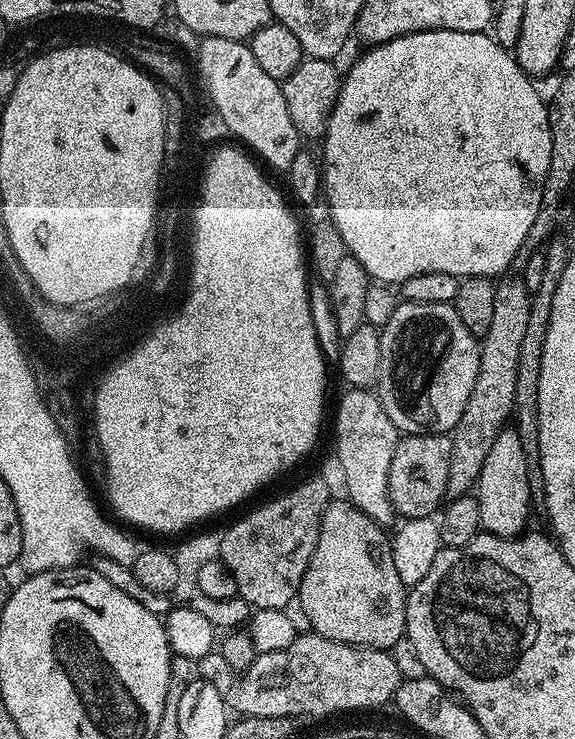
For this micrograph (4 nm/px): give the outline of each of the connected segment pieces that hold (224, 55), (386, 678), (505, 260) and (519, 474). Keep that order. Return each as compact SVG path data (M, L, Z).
M205 36L199 44L196 64L200 67L200 80L212 99L211 107L226 120L231 135L237 136L241 145L249 144L244 146L270 167L286 170L302 151L302 137L294 122L290 122L281 81L270 78L270 74L258 66L258 58L254 58L243 40Z
M315 634L297 635L290 646L273 652L262 652L256 661L239 675L222 658L219 650L207 652L198 661L199 679L210 682L218 694L222 694L229 709L240 711L241 717L257 716L258 718L278 717L287 712L331 712L334 708L363 706L365 710L380 710L384 703L391 701L396 695L402 679L400 668L392 657L391 651L383 648L357 648L354 644L334 642L330 638L322 638Z
M430 30L429 32L411 32L405 36L394 38L385 44L377 44L369 47L368 52L364 52L348 68L348 73L343 73L340 82L340 93L338 94L332 112L328 115L328 124L324 127L322 145L324 144L324 160L322 156L322 196L328 199L328 212L330 221L341 235L342 242L347 248L347 255L353 256L359 264L368 272L373 281L385 286L399 286L404 281L415 276L425 276L428 272L441 272L450 274L457 278L467 278L469 276L487 276L489 278L500 278L509 271L508 268L516 260L516 255L520 252L520 247L528 244L530 226L534 226L534 218L538 218L538 210L542 206L542 194L544 193L544 183L546 174L550 170L550 154L552 153L552 131L548 121L549 105L546 100L540 97L540 92L535 88L533 77L525 74L520 68L520 63L516 61L515 55L509 49L504 48L488 32L459 32L458 30Z
M505 426L498 434L498 438L494 438L494 446L490 446L486 462L482 462L474 487L476 487L474 495L478 502L480 527L485 533L514 537L521 535L529 527L530 489L526 480L525 455L522 454L521 439L515 427Z

